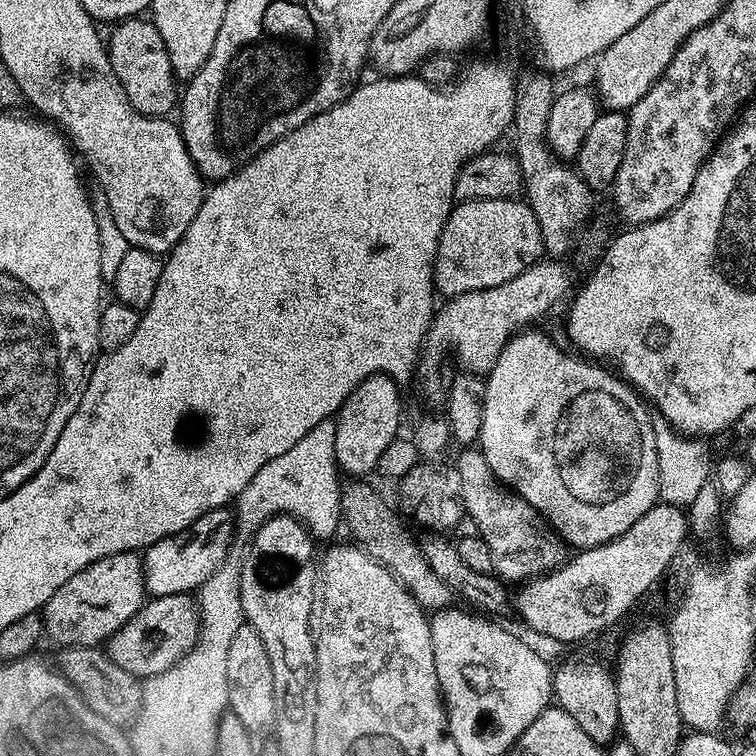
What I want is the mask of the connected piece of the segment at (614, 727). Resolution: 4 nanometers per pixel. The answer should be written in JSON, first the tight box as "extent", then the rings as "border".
{"extent":[552,652,621,742],"border":[[[576,652],[566,657],[564,665],[555,669],[552,686],[557,693],[564,692],[563,707],[574,713],[593,736],[608,742],[617,735],[616,731],[621,731],[620,694],[616,678],[613,669],[608,669],[602,657],[592,652]]]}

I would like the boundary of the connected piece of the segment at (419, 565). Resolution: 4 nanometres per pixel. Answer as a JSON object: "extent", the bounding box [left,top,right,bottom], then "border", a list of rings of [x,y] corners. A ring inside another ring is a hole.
{"extent":[340,480,454,612],"border":[[[352,480],[348,483],[341,489],[340,510],[345,527],[348,526],[353,534],[351,537],[376,560],[392,569],[415,594],[415,600],[427,611],[434,612],[449,607],[453,603],[454,590],[435,574],[425,556],[421,541],[416,540],[406,528],[399,515],[401,513],[382,499],[375,485],[368,485],[364,480]]]}

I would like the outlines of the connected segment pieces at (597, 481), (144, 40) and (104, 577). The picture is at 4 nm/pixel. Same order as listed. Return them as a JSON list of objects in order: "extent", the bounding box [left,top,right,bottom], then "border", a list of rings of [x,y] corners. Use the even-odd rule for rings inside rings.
[{"extent":[478,330,660,549],"border":[[[521,330],[509,340],[502,354],[496,360],[491,372],[486,376],[486,394],[484,395],[484,414],[478,448],[481,450],[493,470],[494,475],[516,495],[521,496],[530,506],[539,510],[541,516],[560,533],[561,537],[573,549],[592,548],[595,544],[605,544],[630,530],[646,510],[650,510],[658,502],[660,495],[658,446],[655,445],[654,426],[649,405],[619,375],[607,372],[607,367],[596,362],[576,356],[564,356],[564,352],[548,336],[536,330]]]},{"extent":[106,18,178,117],"border":[[[148,18],[122,20],[113,28],[116,29],[113,30],[112,37],[107,37],[106,47],[110,66],[118,82],[122,82],[126,98],[134,106],[134,110],[144,116],[171,117],[178,104],[178,81],[172,74],[166,42],[162,42],[162,36]]]},{"extent":[42,551,145,648],"border":[[[135,551],[110,554],[98,562],[90,562],[90,566],[66,578],[54,590],[42,609],[44,631],[60,644],[95,648],[128,622],[145,601],[143,559]]]}]

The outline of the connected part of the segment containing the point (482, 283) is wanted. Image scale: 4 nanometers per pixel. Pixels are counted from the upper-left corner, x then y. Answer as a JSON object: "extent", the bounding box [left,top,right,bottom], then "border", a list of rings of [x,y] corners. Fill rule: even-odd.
{"extent":[432,196,545,298],"border":[[[485,196],[479,200],[462,200],[453,207],[442,226],[436,261],[432,267],[432,283],[435,291],[439,295],[441,292],[444,298],[466,294],[470,290],[502,286],[502,282],[510,282],[510,278],[537,264],[545,252],[544,239],[540,236],[540,219],[523,199]]]}

